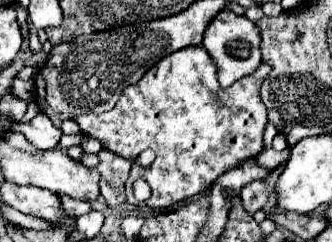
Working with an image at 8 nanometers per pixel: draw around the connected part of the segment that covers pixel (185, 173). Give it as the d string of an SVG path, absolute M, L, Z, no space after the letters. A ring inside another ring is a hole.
M190 45L150 67L138 83L122 93L114 109L100 115L78 115L74 121L82 127L82 133L98 137L104 149L132 163L138 153L152 149L156 153L152 167L142 169L140 165L132 165L126 181L126 201L136 207L150 205L150 209L170 207L210 189L222 173L262 151L262 135L268 119L258 91L268 73L270 67L262 63L250 77L242 77L228 89L220 89L212 57L202 45ZM138 177L144 177L152 187L152 197L144 203L138 203L132 195L132 183Z

